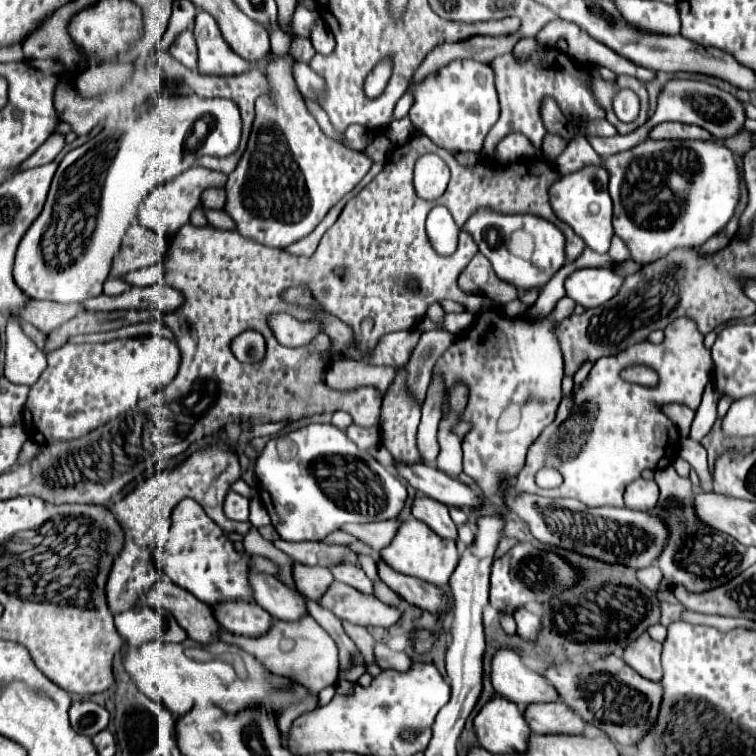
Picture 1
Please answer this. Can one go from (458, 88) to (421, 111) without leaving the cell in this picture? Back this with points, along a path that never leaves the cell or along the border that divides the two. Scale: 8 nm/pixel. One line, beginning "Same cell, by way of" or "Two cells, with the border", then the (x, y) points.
Same cell, by way of (439, 96)

